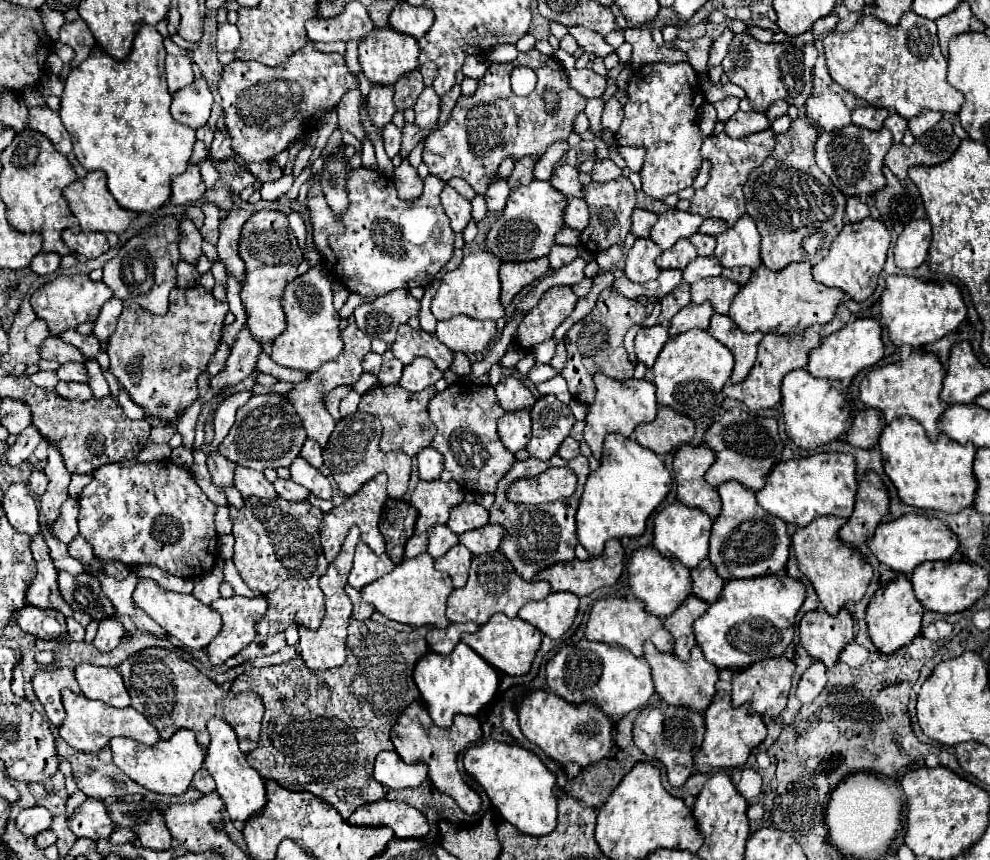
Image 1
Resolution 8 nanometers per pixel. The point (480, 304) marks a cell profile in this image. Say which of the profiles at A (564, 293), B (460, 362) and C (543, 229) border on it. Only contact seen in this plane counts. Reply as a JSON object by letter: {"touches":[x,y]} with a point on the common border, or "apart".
{"A":"apart","B":"apart","C":{"touches":[494,255]}}

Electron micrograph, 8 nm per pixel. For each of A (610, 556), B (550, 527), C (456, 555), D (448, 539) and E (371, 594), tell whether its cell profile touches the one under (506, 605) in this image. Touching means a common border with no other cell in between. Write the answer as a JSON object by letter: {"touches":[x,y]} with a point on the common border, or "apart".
{"A":{"touches":[543,580]},"B":{"touches":[513,566]},"C":{"touches":[468,574]},"D":"apart","E":{"touches":[446,605]}}

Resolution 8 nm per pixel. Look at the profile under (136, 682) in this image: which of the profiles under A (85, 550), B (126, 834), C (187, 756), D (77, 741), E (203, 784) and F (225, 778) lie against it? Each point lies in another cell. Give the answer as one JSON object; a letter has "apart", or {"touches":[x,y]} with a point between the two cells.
{"A":"apart","B":"apart","C":{"touches":[187,729]},"D":{"touches":[147,719]},"E":"apart","F":{"touches":[229,725]}}

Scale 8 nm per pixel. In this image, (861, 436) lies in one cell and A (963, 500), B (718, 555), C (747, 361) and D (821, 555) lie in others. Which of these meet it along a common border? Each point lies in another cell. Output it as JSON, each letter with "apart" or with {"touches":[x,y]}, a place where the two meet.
{"A":{"touches":[879,434]},"B":"apart","C":"apart","D":"apart"}

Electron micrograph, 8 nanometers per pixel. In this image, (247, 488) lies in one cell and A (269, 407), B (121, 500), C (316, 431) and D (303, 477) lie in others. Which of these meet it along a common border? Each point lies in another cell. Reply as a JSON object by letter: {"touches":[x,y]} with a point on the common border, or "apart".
{"A":{"touches":[249,467]},"B":"apart","C":"apart","D":"apart"}

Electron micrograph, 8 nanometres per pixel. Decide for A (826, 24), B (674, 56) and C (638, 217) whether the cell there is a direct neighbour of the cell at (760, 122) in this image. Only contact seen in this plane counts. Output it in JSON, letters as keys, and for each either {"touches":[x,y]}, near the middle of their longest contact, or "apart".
{"A":"apart","B":"apart","C":"apart"}

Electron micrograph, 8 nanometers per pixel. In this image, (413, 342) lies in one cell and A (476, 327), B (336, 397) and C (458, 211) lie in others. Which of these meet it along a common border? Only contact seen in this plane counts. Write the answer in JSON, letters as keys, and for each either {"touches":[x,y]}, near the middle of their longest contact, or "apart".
{"A":{"touches":[444,343]},"B":"apart","C":"apart"}

